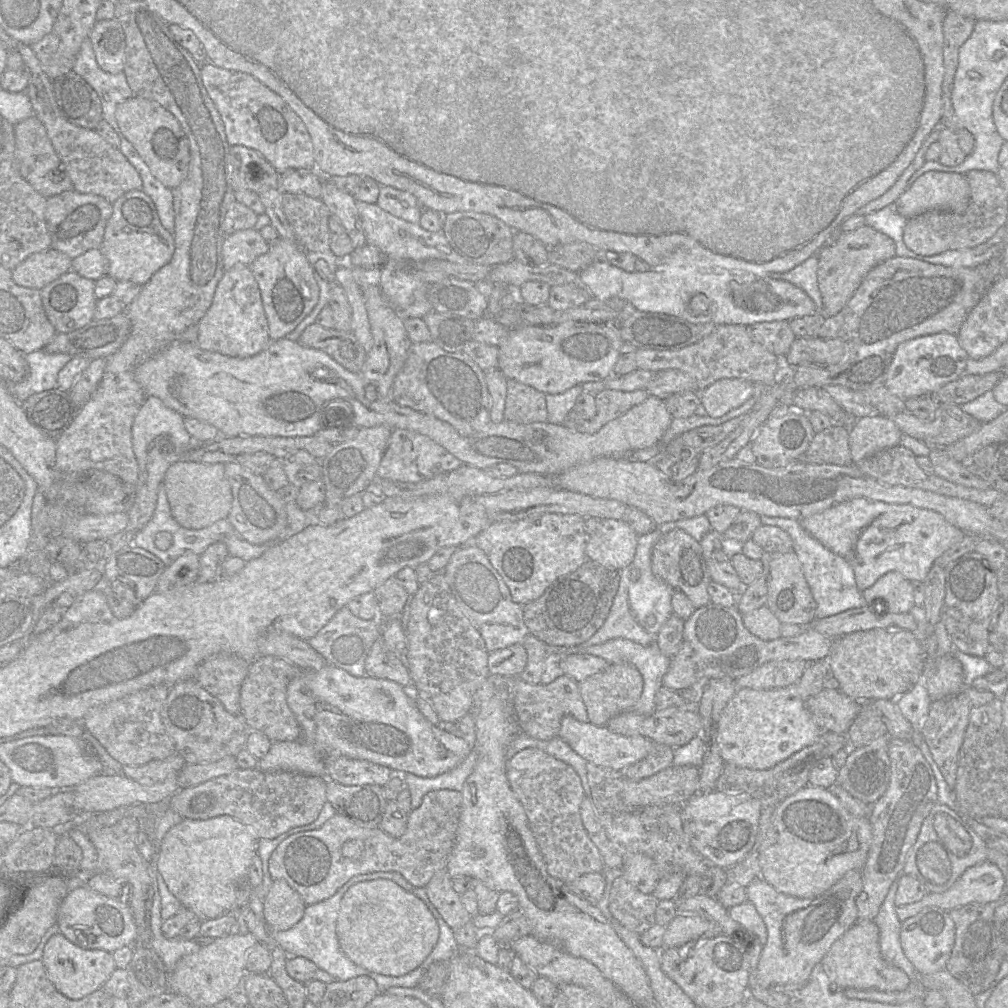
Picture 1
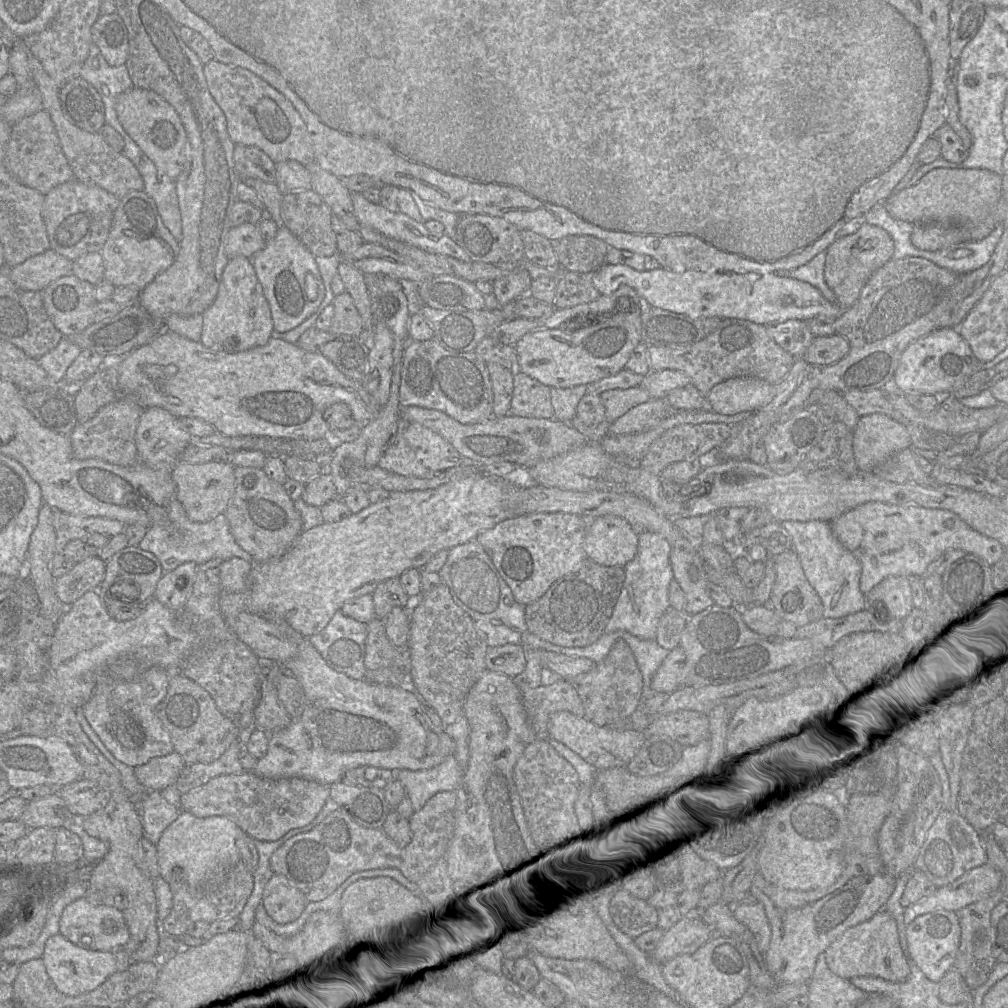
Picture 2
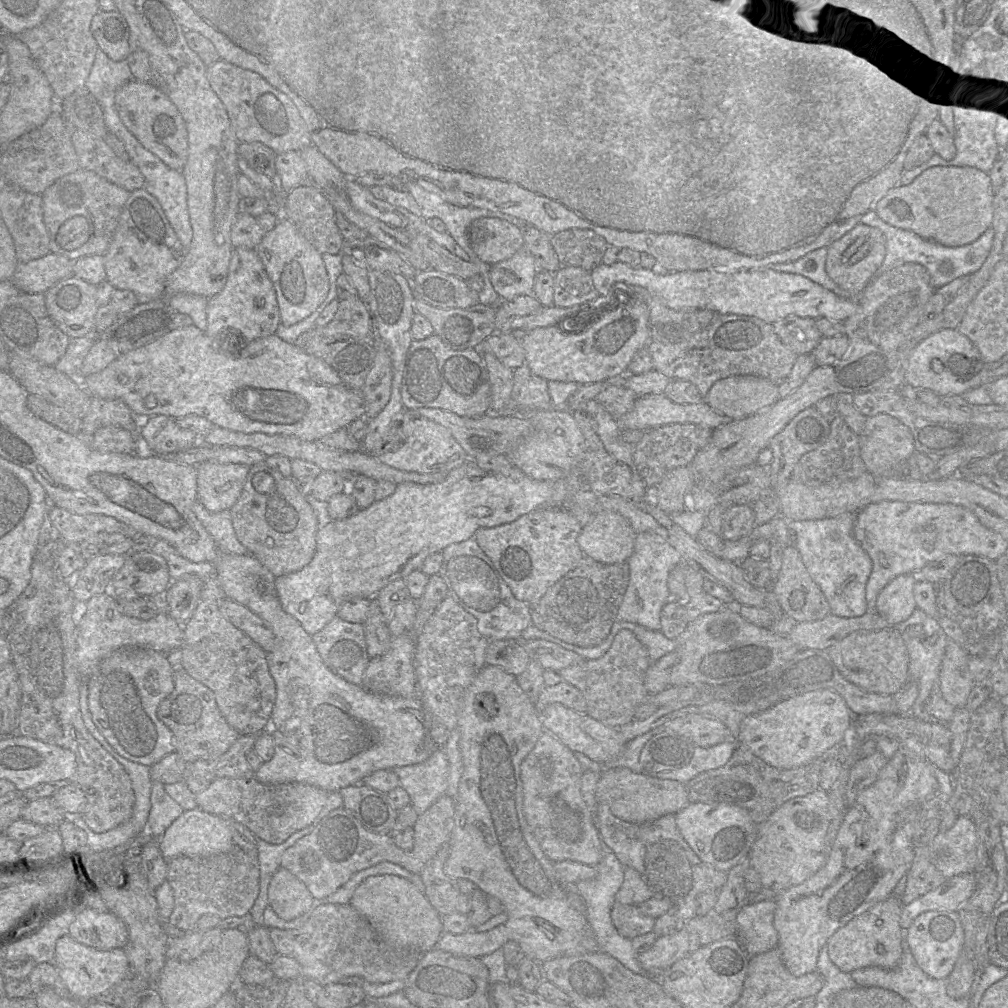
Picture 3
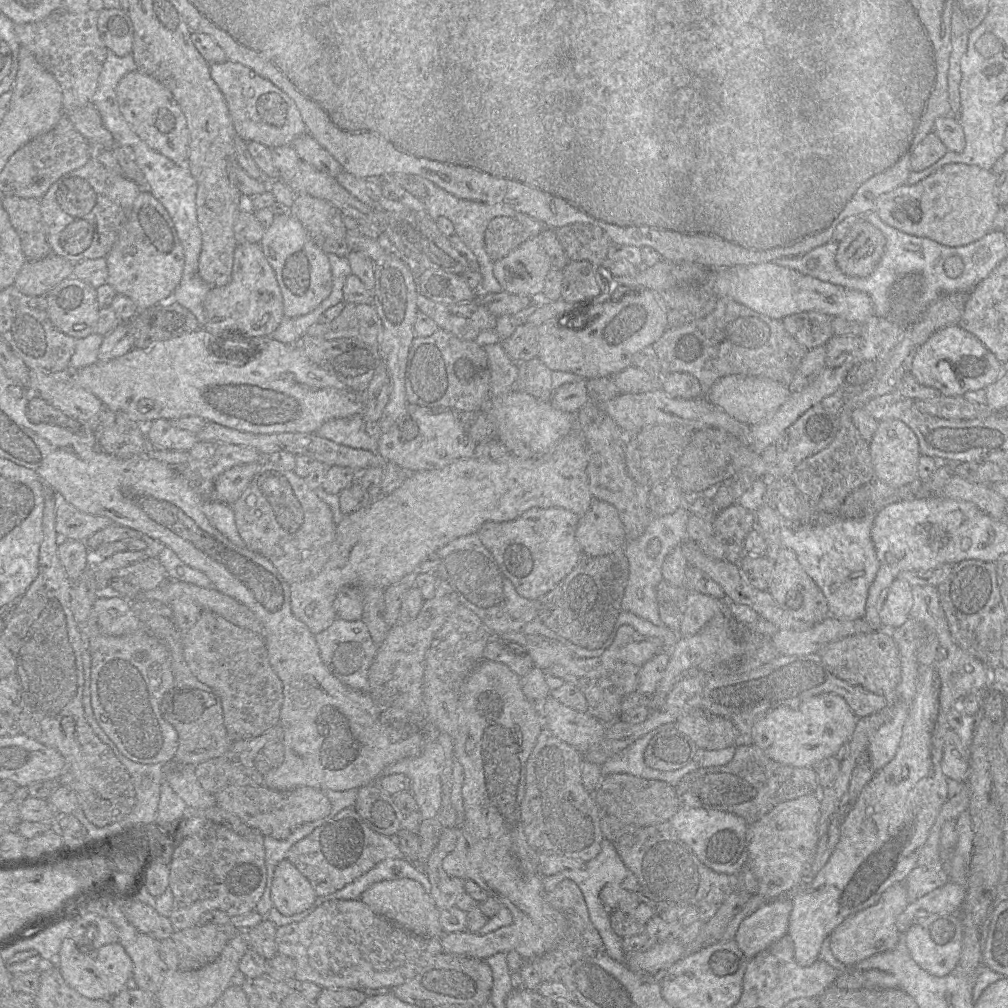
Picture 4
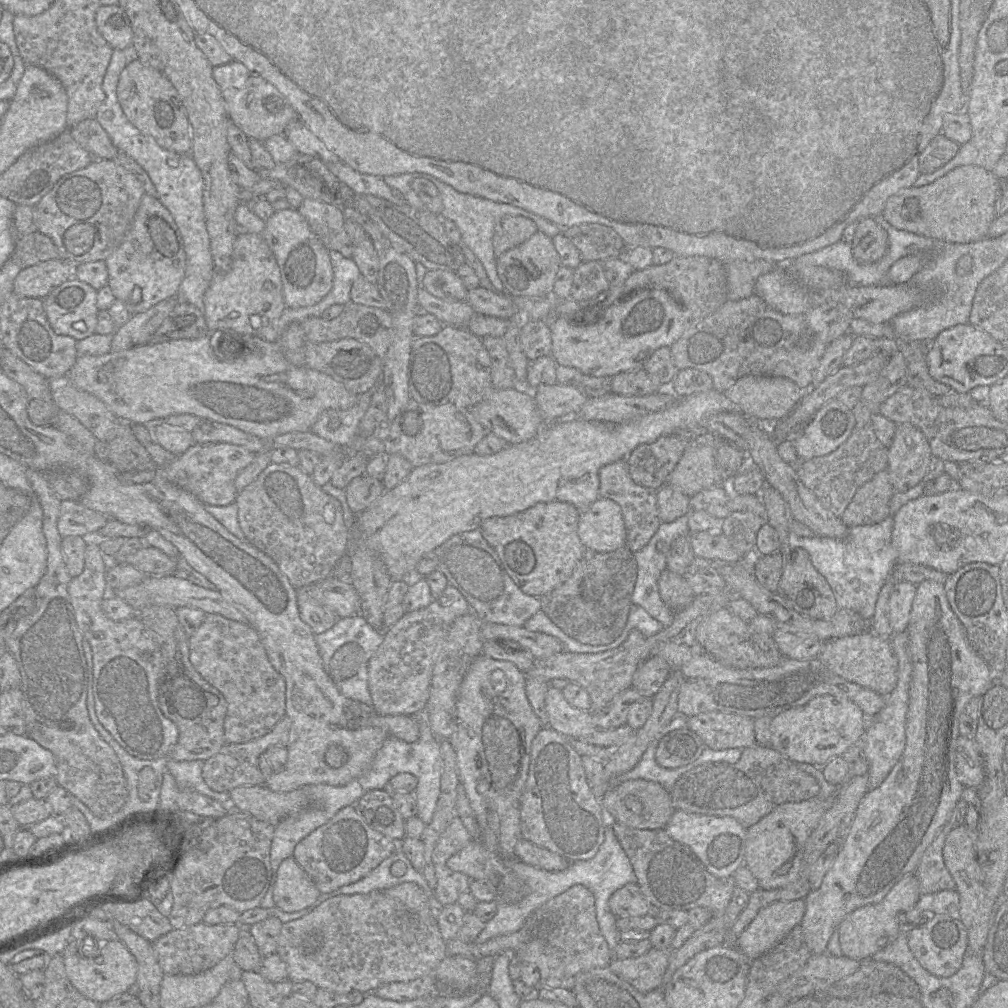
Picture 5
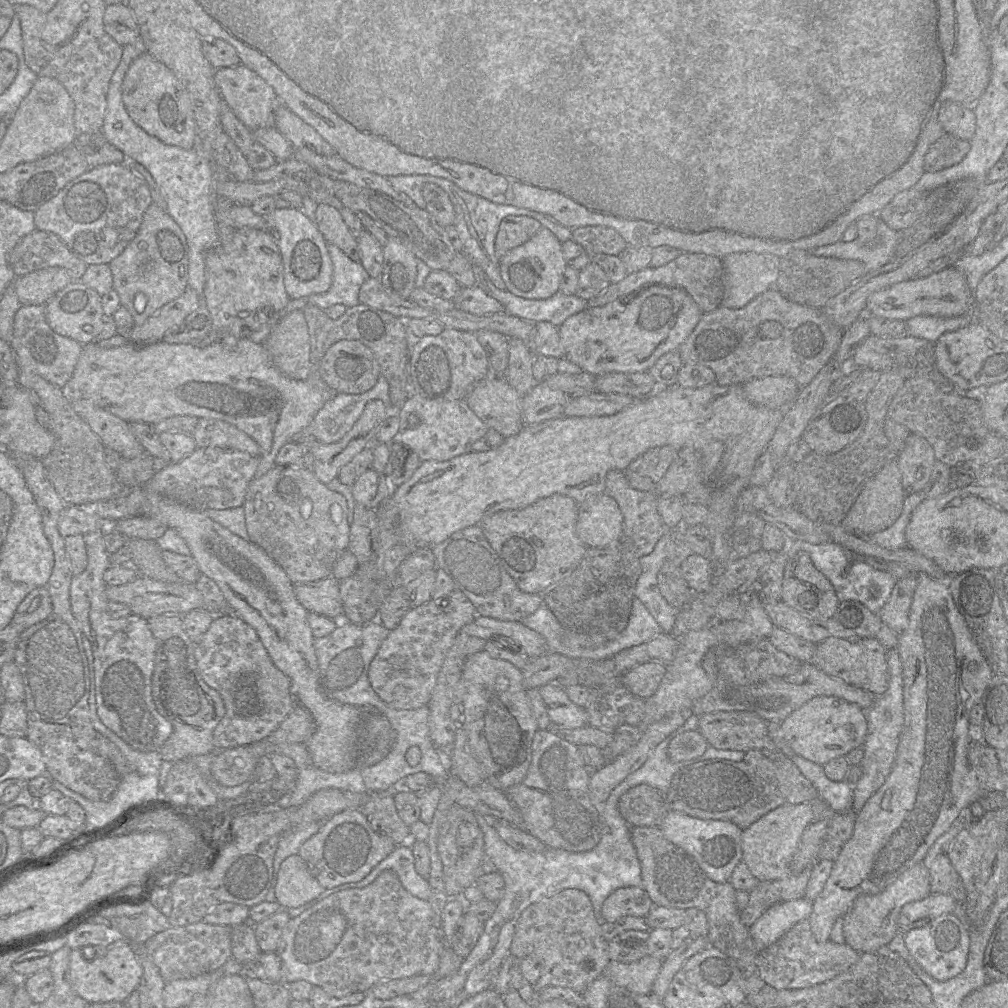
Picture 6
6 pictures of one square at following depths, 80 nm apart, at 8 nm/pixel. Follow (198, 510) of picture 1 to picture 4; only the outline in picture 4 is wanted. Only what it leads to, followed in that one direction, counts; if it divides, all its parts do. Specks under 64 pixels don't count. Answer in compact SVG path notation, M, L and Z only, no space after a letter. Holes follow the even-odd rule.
M261 462L238 465L222 473L214 484L214 501L233 505L243 494Z

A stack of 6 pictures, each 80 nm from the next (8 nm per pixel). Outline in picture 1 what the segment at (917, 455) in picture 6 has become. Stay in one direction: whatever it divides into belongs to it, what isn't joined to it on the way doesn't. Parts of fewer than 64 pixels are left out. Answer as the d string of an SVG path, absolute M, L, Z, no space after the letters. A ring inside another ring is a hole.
M874 414L856 422L849 429L849 446L853 464L887 448L900 444L903 433L890 419Z

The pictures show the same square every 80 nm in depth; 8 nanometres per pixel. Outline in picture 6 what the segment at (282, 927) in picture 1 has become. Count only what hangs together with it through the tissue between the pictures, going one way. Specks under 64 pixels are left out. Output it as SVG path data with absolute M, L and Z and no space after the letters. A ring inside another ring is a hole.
M290 855L280 865L275 885L281 909L297 908L324 891L300 856Z

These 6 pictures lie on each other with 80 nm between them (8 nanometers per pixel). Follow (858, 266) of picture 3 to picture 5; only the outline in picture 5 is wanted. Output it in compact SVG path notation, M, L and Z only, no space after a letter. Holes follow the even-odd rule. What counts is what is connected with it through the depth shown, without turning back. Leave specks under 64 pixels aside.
M873 217L864 218L858 225L850 243L853 258L859 264L871 264L885 254L888 248L887 233Z

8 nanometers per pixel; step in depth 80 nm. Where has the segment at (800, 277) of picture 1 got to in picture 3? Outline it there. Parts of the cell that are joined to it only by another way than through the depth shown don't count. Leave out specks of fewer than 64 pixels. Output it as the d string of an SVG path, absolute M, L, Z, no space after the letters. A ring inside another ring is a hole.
M823 247L808 253L796 261L775 264L771 268L779 272L799 274L809 278L841 298L857 300L858 296L850 294L848 291L840 288L828 276L826 272L827 254L827 247Z

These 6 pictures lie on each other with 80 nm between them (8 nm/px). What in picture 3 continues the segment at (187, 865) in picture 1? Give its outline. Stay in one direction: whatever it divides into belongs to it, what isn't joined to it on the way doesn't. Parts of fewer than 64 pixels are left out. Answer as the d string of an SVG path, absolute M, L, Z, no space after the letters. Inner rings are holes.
M198 807L184 810L158 839L158 847L166 860L178 856L209 856L222 853L233 847L229 820L211 814Z

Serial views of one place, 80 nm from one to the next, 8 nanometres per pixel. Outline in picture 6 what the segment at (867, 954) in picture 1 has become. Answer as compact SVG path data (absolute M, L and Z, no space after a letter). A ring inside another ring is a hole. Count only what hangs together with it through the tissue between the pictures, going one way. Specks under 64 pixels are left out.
M918 862L882 892L875 895L859 895L843 917L845 943L859 953L871 952L886 946L897 934L897 918L901 908L912 901L924 899L929 894L931 894L929 871L922 862Z

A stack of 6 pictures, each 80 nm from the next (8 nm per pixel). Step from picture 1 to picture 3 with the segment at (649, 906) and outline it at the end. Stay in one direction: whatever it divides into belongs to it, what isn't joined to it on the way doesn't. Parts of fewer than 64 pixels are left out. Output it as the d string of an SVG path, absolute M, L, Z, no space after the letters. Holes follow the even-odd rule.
M614 902L611 919L618 933L628 939L654 932L656 919L642 914L638 905L624 905Z

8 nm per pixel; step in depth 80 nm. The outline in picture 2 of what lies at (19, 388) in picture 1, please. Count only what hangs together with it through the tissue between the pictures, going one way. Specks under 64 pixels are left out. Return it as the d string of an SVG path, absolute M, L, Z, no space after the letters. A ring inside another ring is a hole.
M63 337L54 349L37 359L37 362L54 384L62 386L67 369L81 352L69 338Z

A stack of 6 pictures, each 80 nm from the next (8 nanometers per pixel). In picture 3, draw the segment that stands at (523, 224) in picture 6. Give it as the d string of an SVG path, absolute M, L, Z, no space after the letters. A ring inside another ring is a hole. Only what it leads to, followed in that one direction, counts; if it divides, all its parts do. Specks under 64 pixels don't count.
M499 217L474 220L467 229L467 238L476 259L490 265L512 257L524 247L522 228Z

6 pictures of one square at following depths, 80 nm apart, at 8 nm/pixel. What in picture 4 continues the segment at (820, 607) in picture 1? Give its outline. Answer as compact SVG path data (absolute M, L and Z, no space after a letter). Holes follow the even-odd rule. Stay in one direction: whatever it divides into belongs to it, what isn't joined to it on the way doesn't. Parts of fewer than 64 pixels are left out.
M896 498L872 501L867 513L859 518L846 519L837 513L821 512L813 524L784 522L781 528L783 547L792 549L806 573L815 581L827 599L830 615L842 620L865 616L869 587L879 570L879 560L871 539L876 513Z

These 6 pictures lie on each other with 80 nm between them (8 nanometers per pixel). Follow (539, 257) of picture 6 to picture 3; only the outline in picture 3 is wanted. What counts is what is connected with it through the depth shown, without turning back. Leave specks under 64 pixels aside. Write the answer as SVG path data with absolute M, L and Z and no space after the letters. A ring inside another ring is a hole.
M523 247L512 257L492 264L489 278L500 301L510 301L533 292L539 271L534 257Z

